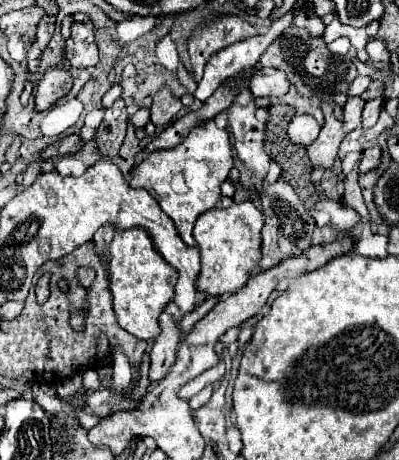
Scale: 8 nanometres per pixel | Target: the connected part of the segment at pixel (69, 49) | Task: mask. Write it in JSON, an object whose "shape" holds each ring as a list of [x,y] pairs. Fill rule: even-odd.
{"shape":[[[90,22],[72,24],[72,34],[64,42],[60,60],[64,60],[64,64],[72,68],[88,68],[98,64],[98,46],[94,42],[94,26]]]}

